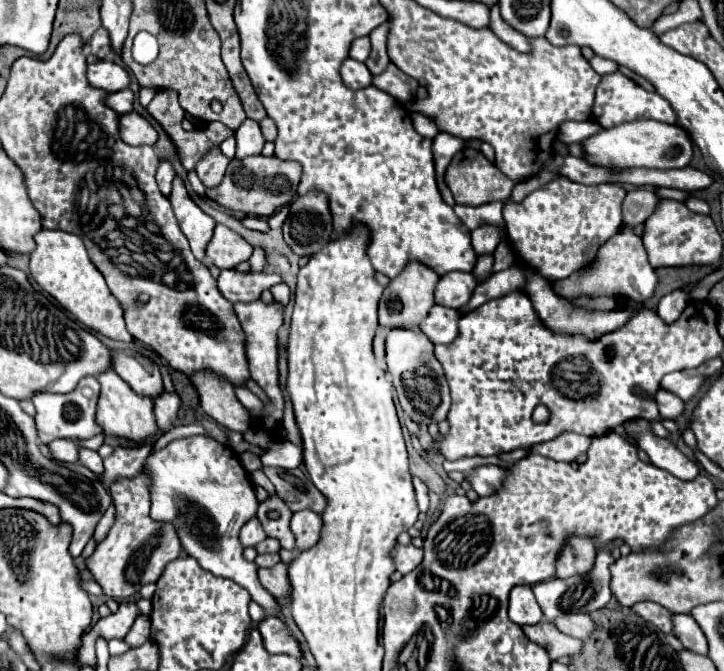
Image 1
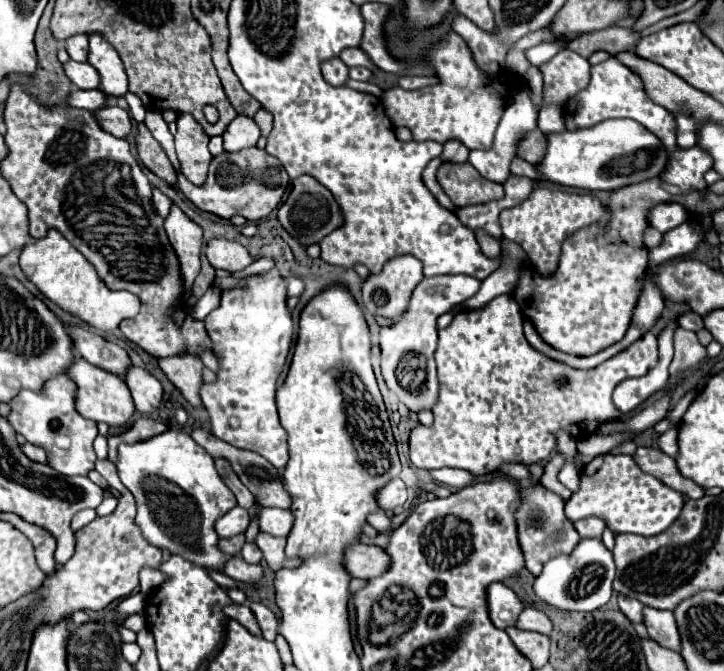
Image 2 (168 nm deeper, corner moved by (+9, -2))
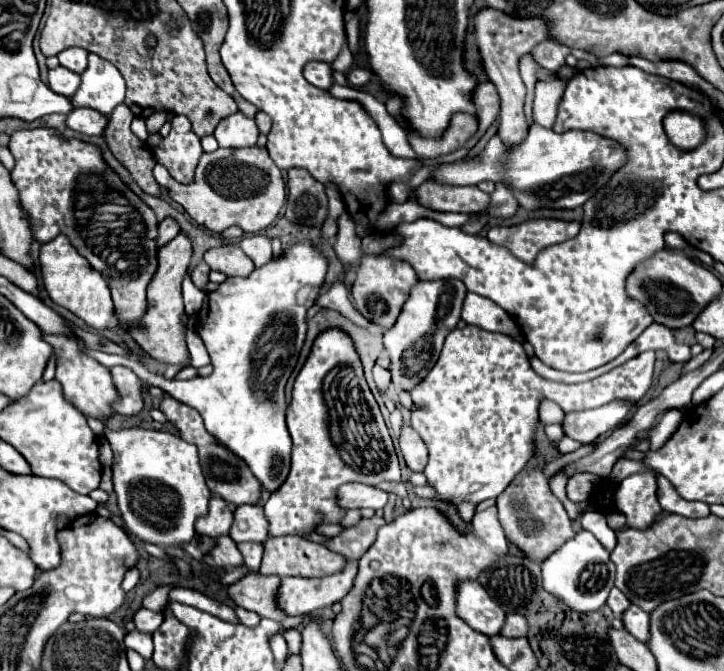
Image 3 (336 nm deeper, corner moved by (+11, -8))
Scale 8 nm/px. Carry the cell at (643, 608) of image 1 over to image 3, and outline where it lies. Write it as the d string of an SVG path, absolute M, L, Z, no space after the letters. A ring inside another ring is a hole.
M617 588L611 590L607 604L609 604L609 608L613 610L613 614L615 614L617 618L621 618L621 614L631 606L631 602L627 600L627 596L625 596L621 590L617 590Z

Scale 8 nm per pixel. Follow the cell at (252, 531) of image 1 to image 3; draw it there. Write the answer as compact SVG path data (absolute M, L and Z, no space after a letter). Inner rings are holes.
M213 496L209 502L209 514L197 520L197 532L211 536L211 538L219 538L219 536L227 536L233 524L233 510L229 508L229 504L221 498L221 496Z

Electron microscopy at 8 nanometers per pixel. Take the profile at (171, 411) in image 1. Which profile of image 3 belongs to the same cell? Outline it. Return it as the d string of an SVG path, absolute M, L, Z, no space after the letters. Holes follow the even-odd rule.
M113 366L111 374L113 374L113 382L121 394L121 400L113 408L125 416L139 414L145 404L143 404L143 384L137 378L137 374L125 366Z

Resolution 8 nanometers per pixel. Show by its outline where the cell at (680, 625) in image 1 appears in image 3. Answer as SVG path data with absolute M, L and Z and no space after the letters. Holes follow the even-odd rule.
M631 606L623 616L621 616L625 630L631 632L637 640L649 642L649 614L643 612L639 606Z

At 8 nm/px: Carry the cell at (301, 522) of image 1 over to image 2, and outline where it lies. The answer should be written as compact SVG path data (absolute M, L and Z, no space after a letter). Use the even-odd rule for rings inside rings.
M261 508L259 510L259 532L271 536L287 536L291 530L291 512L281 508Z

